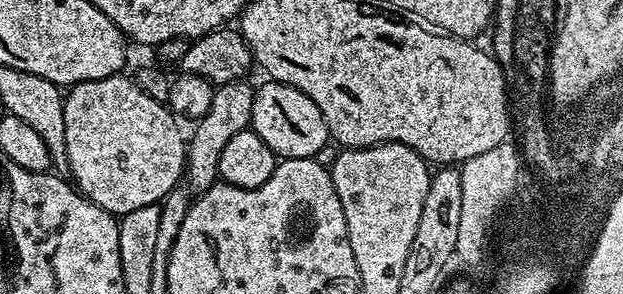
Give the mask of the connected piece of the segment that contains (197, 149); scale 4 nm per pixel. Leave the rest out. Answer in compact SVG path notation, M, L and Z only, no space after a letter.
M248 80L222 84L213 89L209 110L193 125L196 127L193 128L192 134L190 130L190 137L186 142L184 172L186 183L193 192L209 190L218 181L218 160L222 160L226 143L232 137L238 136L238 132L249 129L252 125L255 95L253 83L248 83Z

